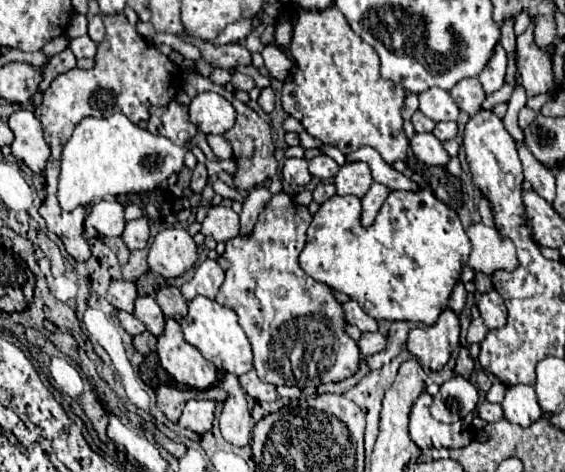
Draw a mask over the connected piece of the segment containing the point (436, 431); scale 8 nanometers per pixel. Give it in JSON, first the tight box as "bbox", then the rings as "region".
{"bbox":[409,392,471,448],"region":[[[423,392],[417,402],[413,404],[411,422],[409,422],[409,436],[419,448],[461,448],[471,442],[469,428],[465,432],[463,424],[443,424],[433,420],[429,414],[433,398]]]}

